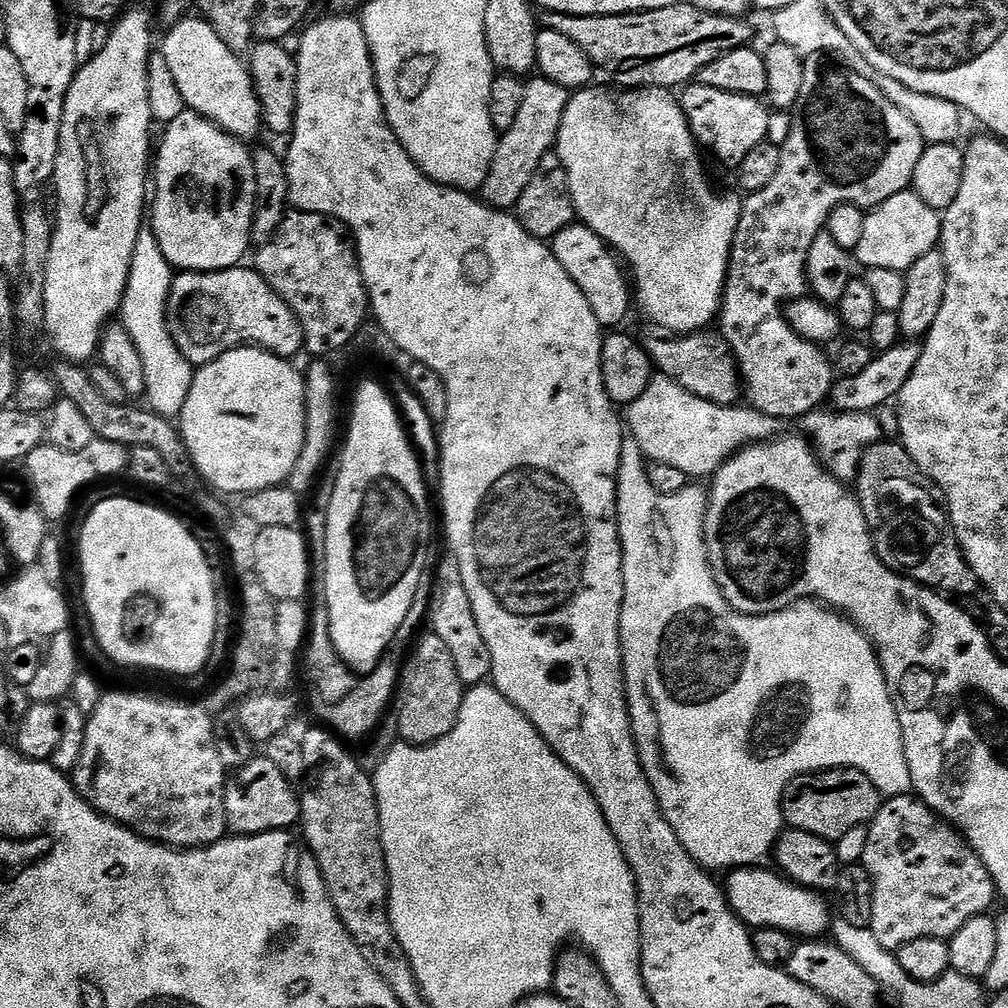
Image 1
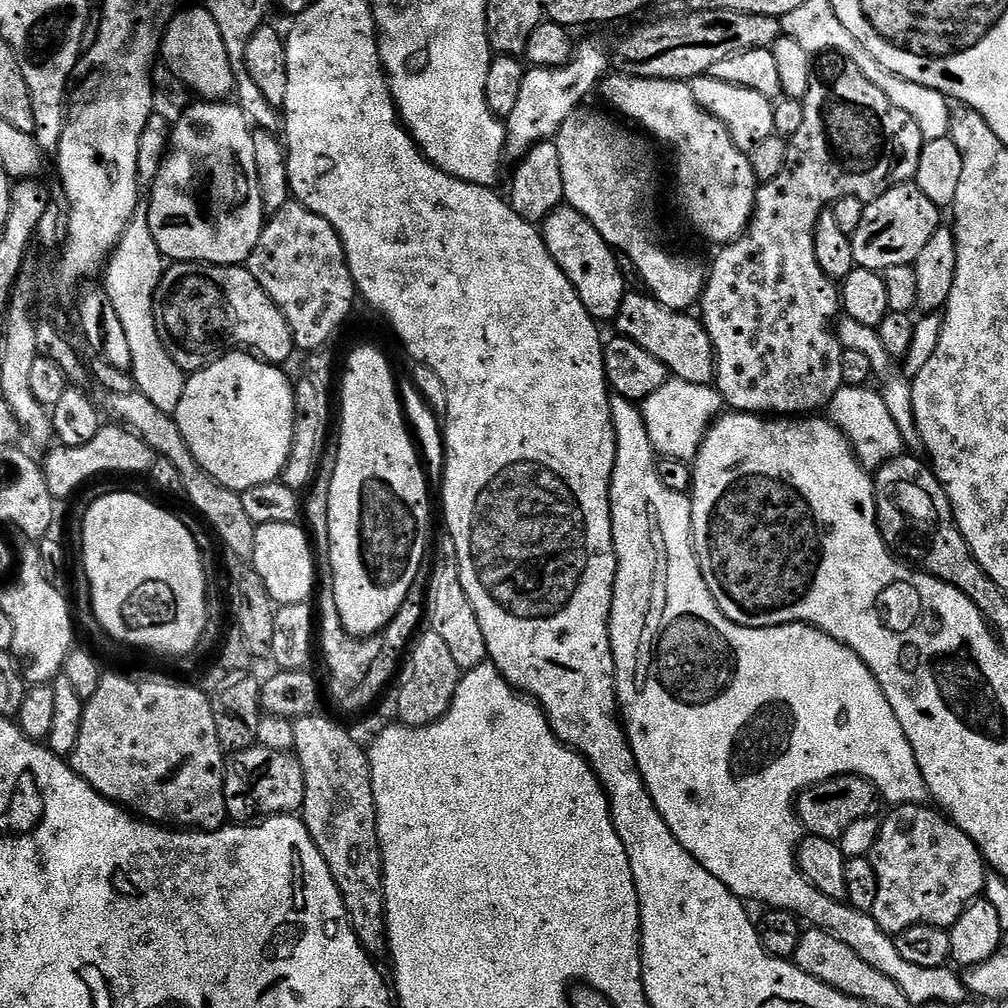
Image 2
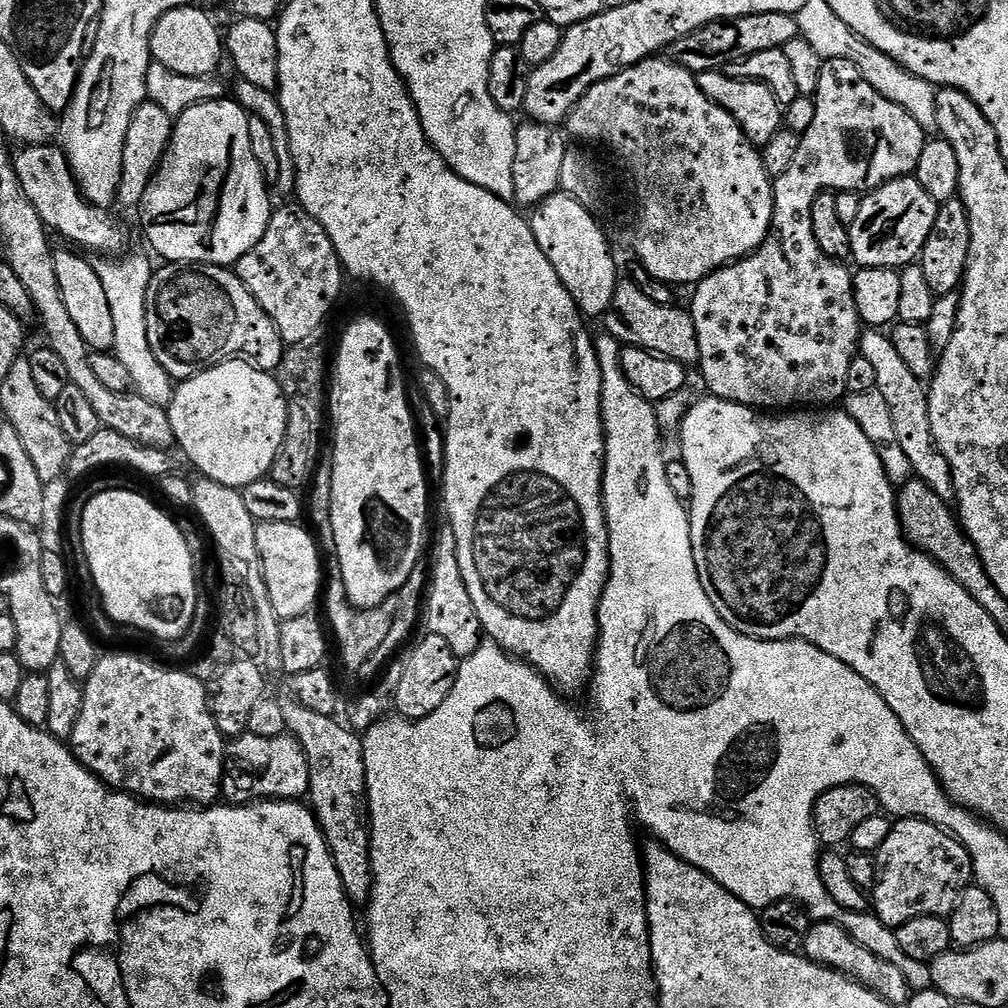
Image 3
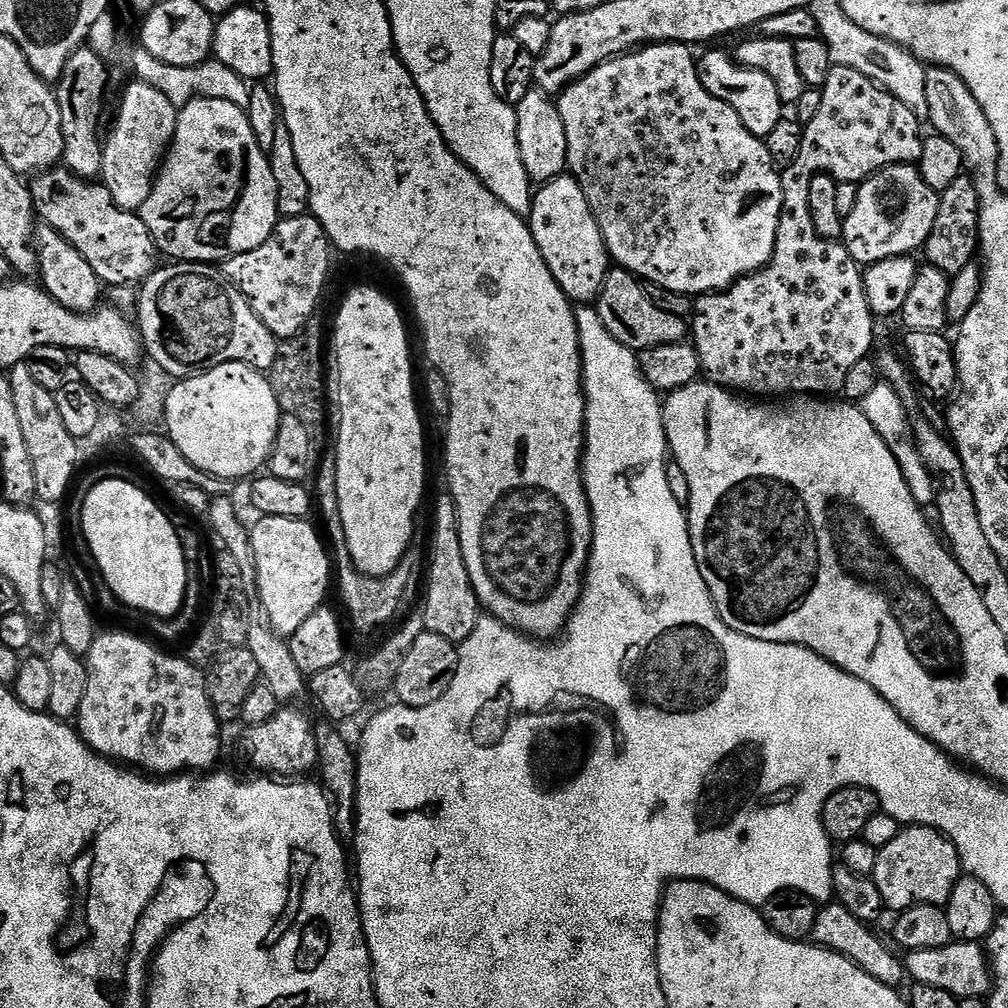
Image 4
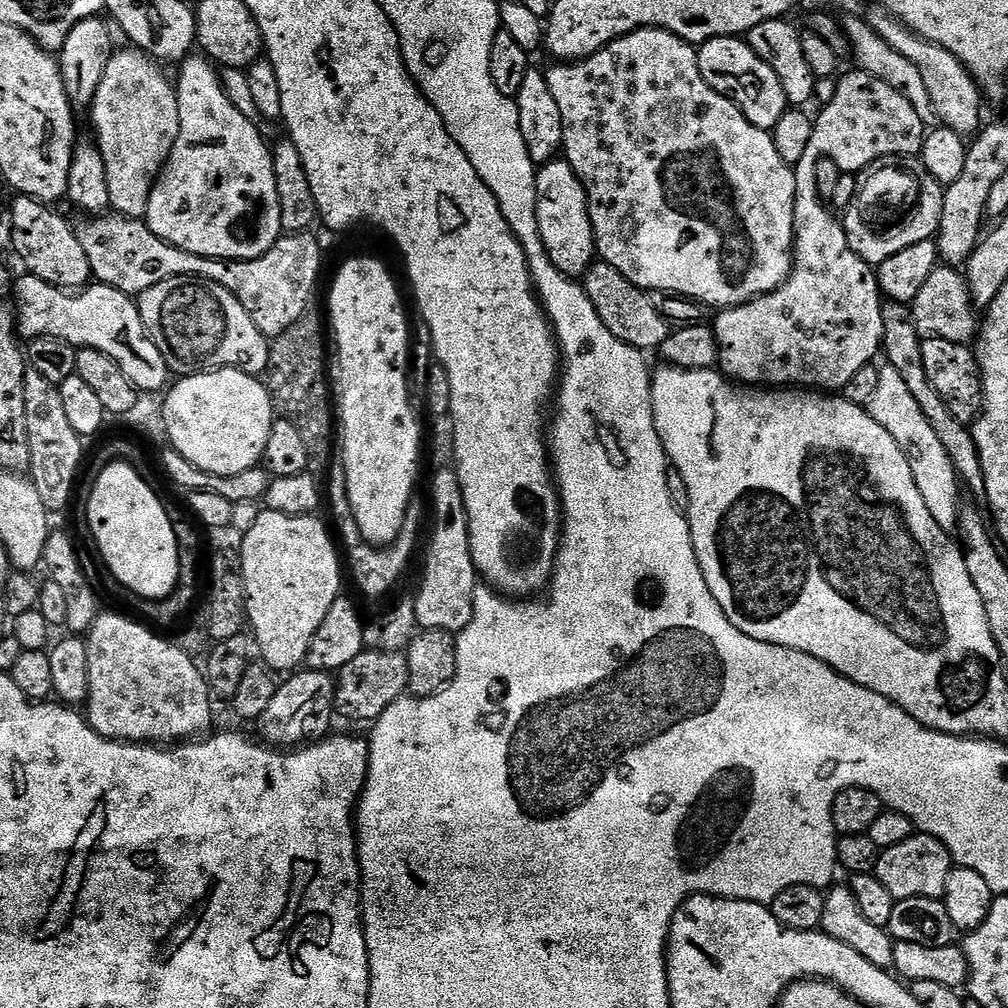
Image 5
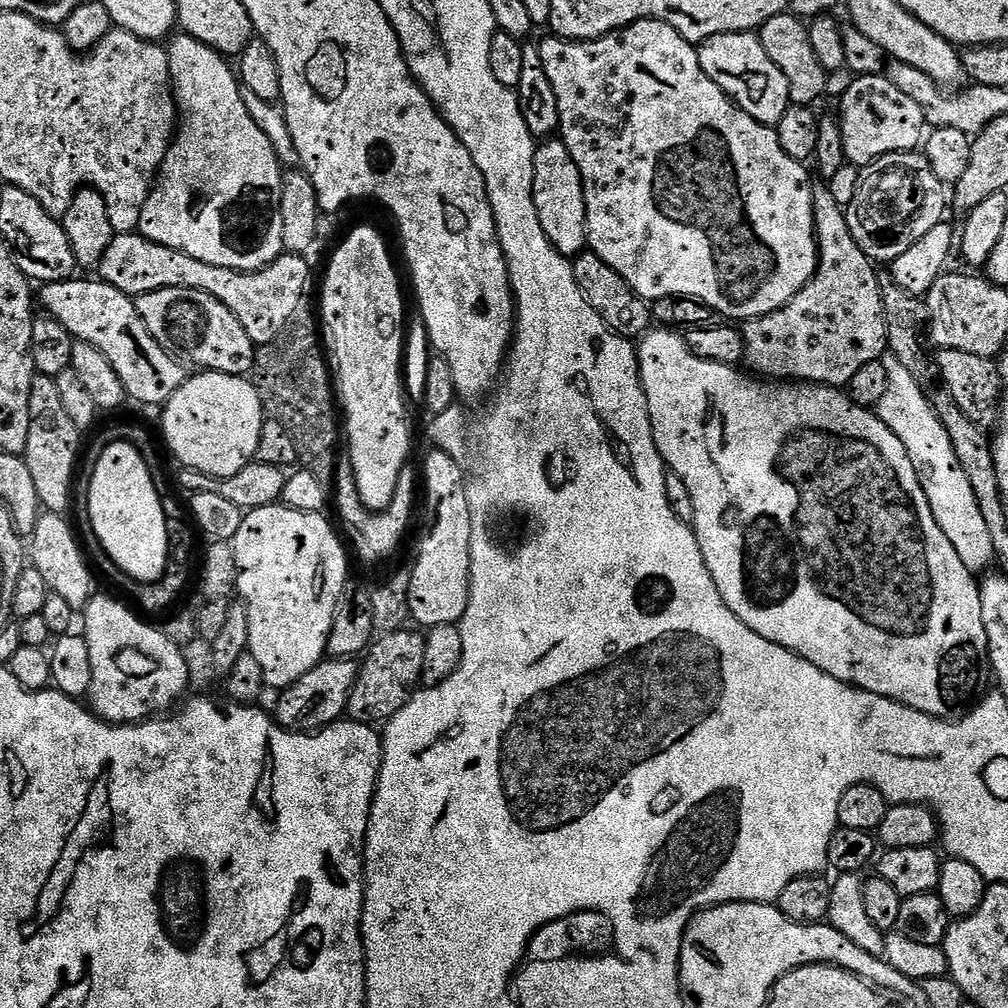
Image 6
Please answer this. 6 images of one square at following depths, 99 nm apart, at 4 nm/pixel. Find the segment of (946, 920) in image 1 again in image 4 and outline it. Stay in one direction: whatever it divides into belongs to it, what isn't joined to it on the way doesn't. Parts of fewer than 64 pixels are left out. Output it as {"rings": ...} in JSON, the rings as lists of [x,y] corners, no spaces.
{"rings":[[[919,826],[901,827],[899,834],[890,842],[890,846],[879,849],[878,862],[874,866],[871,877],[878,886],[878,894],[882,894],[882,902],[889,913],[899,914],[919,904],[947,904],[950,894],[954,894],[954,886],[962,875],[958,850],[948,836],[943,836],[937,828],[921,828]]]}

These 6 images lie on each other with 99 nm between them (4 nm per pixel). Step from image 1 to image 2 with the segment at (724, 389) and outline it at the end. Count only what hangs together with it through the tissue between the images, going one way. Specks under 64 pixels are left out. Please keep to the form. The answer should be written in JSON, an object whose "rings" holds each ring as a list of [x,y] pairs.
{"rings":[[[629,291],[625,295],[614,321],[615,331],[642,346],[646,354],[654,354],[654,358],[665,364],[675,379],[712,384],[716,375],[716,351],[704,329],[703,319],[695,315],[692,317],[688,312],[672,312],[643,291],[640,292]]]}

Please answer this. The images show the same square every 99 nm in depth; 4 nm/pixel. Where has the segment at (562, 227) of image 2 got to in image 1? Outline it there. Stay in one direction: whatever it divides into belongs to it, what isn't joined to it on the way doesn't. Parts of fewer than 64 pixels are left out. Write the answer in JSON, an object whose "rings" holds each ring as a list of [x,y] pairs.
{"rings":[[[583,222],[566,226],[566,230],[562,230],[550,241],[550,247],[554,258],[562,262],[562,270],[566,270],[566,274],[574,278],[578,290],[586,294],[586,302],[590,302],[590,310],[594,310],[594,318],[598,318],[601,329],[619,329],[628,311],[634,308],[634,292],[629,277],[622,274],[617,253]]]}

